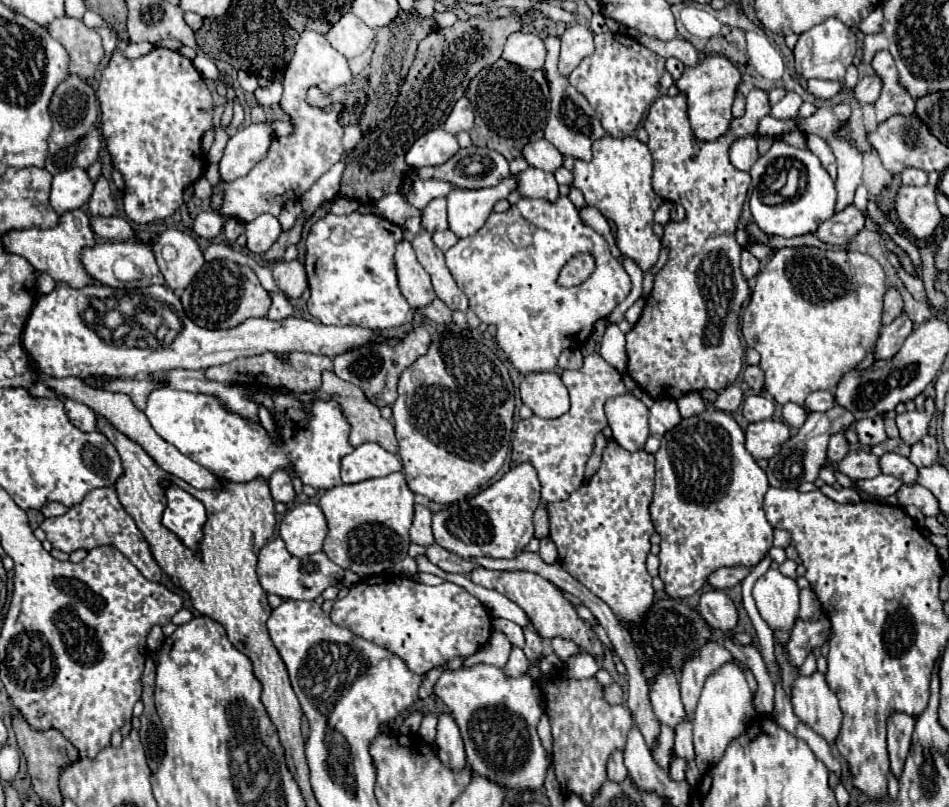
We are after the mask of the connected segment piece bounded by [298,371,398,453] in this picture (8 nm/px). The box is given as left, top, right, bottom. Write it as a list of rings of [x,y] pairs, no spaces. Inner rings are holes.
[[[324,371],[322,387],[316,393],[302,393],[302,395],[298,395],[298,399],[302,399],[302,401],[336,399],[342,405],[342,409],[344,409],[344,413],[346,413],[346,417],[348,417],[348,421],[352,425],[352,431],[350,431],[350,445],[352,447],[358,447],[358,445],[362,445],[366,441],[374,441],[374,443],[382,445],[386,451],[390,451],[390,453],[398,451],[398,443],[396,443],[396,435],[394,435],[392,423],[380,415],[380,409],[364,395],[364,391],[360,391],[360,387],[340,379],[334,371]]]

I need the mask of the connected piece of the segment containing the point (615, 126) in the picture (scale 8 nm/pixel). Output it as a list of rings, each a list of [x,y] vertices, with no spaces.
[[[620,33],[596,35],[596,51],[586,57],[568,77],[568,81],[588,99],[598,113],[602,127],[612,137],[628,137],[636,131],[644,111],[658,97],[660,77],[664,75],[666,59],[652,53],[632,37]]]

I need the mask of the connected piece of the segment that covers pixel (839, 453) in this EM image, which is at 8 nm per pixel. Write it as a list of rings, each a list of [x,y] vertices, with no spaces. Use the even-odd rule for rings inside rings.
[[[844,433],[830,437],[830,443],[828,443],[828,461],[830,463],[840,463],[840,459],[848,455],[848,451],[850,451],[850,443]]]

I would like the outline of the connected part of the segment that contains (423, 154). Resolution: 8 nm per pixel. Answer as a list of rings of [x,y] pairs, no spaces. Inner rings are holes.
[[[432,129],[422,135],[408,151],[406,163],[410,167],[426,167],[446,163],[460,149],[456,137],[444,129]]]

